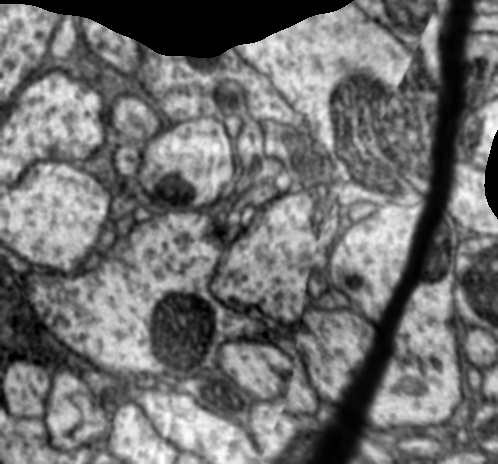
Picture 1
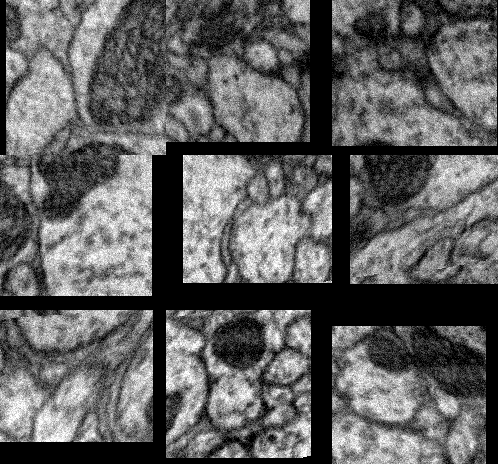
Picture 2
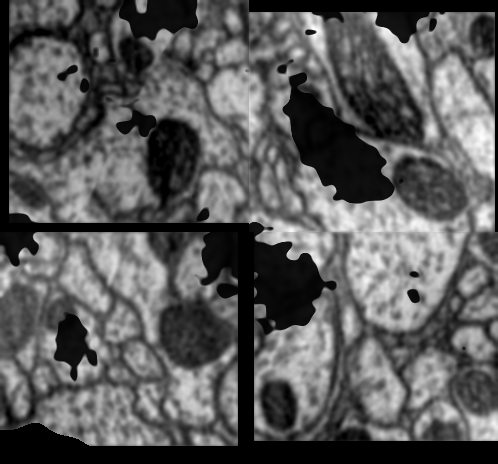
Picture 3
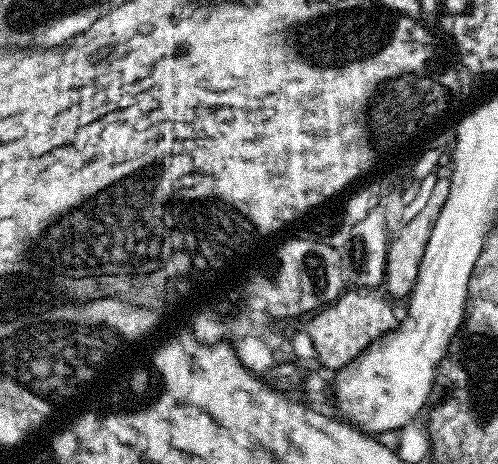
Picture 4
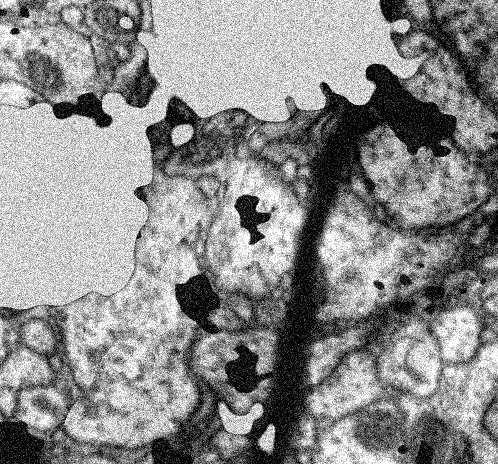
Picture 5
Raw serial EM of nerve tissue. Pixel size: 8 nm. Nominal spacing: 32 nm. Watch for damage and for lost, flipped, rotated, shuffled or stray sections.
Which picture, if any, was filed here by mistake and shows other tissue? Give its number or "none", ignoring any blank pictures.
4

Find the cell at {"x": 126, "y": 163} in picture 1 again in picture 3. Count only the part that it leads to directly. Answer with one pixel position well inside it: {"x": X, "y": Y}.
{"x": 99, "y": 42}

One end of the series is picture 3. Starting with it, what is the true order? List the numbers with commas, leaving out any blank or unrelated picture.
3, 2, 5, 1

